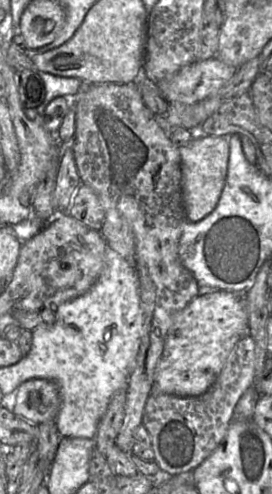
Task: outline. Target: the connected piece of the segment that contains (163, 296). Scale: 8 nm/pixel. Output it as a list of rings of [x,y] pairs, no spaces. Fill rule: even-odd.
[[[87,84],[74,98],[73,106],[76,111],[75,134],[66,146],[73,151],[80,179],[94,190],[105,213],[116,210],[127,221],[135,238],[136,269],[145,325],[135,368],[127,385],[124,421],[115,440],[115,445],[126,453],[135,442],[135,430],[142,424],[146,401],[153,391],[157,364],[174,317],[200,294],[195,277],[183,265],[179,256],[180,238],[189,222],[182,191],[181,157],[179,147],[169,139],[167,132],[156,120],[155,114],[144,104],[136,84]]]

